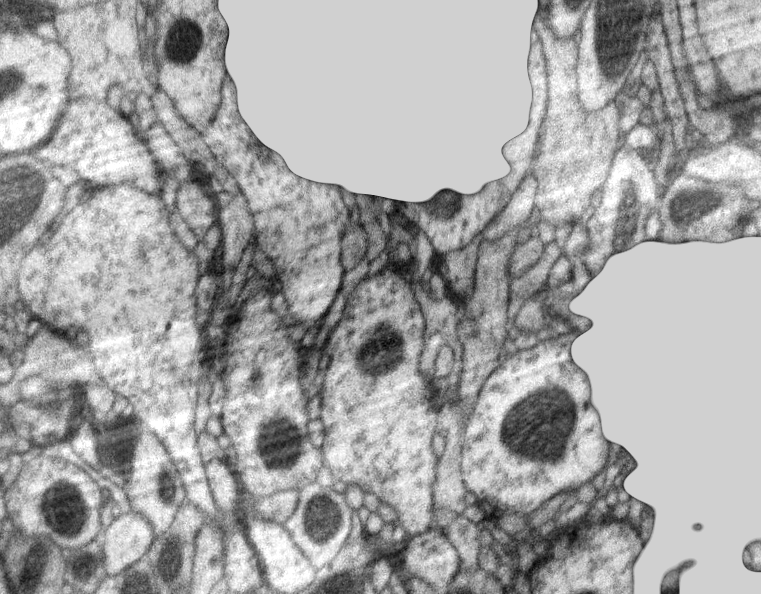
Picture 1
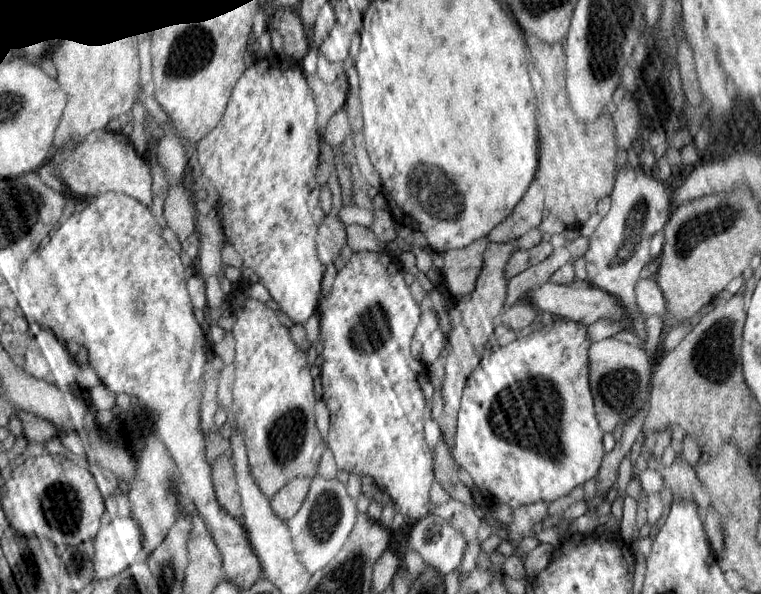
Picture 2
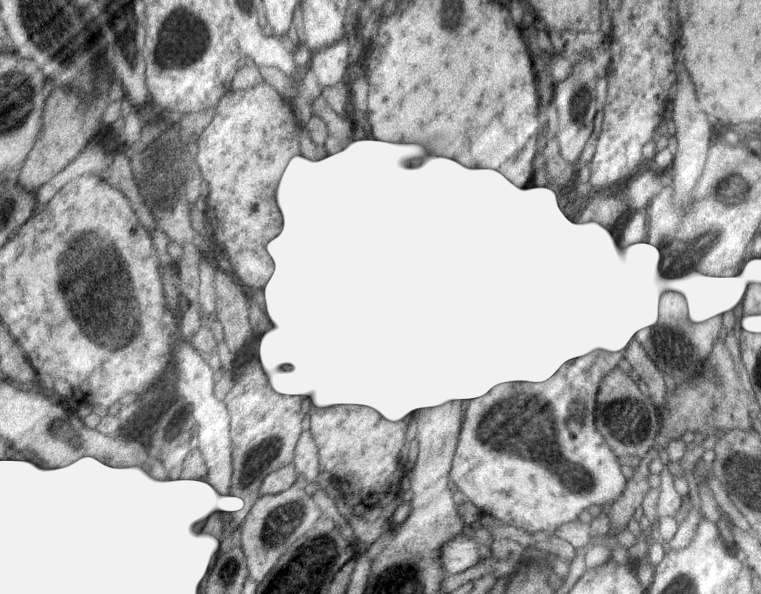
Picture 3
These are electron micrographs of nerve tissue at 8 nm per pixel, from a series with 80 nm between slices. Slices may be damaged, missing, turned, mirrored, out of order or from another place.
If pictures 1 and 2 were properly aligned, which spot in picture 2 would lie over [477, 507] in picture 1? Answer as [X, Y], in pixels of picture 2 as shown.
[477, 493]

